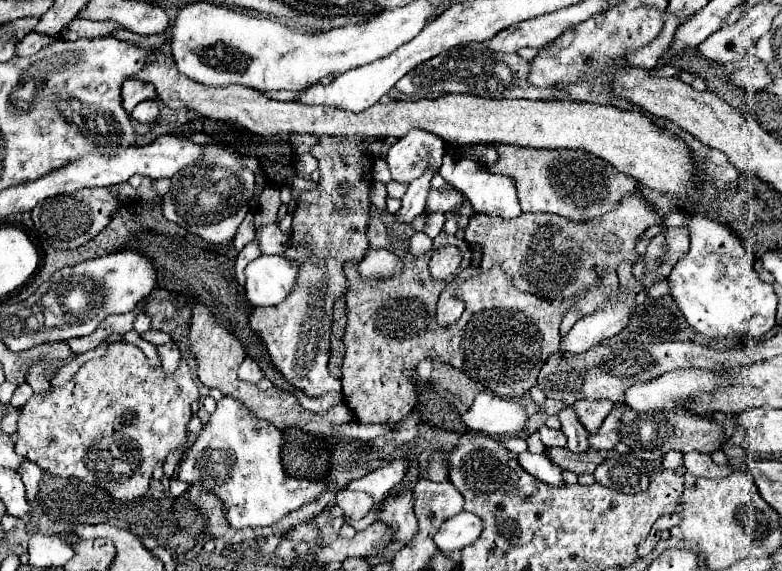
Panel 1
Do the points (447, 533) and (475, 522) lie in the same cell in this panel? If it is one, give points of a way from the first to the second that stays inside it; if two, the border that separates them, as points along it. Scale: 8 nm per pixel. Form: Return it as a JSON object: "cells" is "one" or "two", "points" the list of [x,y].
{"cells":"one","points":[[474,519]]}

